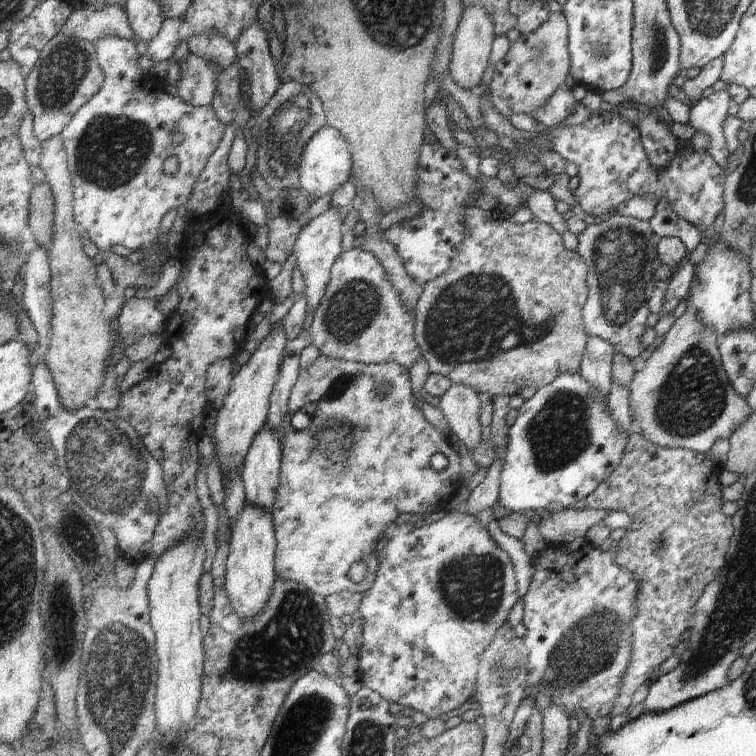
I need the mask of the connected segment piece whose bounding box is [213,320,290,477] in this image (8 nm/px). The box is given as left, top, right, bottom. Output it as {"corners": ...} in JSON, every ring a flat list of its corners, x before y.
{"corners":[[283,320,280,324,275,323,274,326,275,330,265,337,251,354,248,362,241,366,237,374,234,375,231,392,225,398,225,404,216,416,213,441,216,443,216,454,222,477,224,474,233,474,235,468,243,467,253,441,268,423,272,396,284,363,285,346,290,341,283,328]]}

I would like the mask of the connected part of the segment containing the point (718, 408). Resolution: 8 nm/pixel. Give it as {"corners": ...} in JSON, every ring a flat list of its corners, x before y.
{"corners":[[686,306,685,312,675,319,668,331,665,333,665,338,663,338,661,344,654,349,646,361,635,369,635,374,633,374,633,378,627,388,627,390,629,390,628,415,632,420,630,423,632,432,637,432,638,435,643,436,647,442,651,442,651,444,655,444,655,446,661,448,683,448,696,453,709,451,709,448,711,448,713,443,718,439,729,440,729,436,731,436,733,428,735,428,735,426,739,426,743,420,747,420,747,416,749,416,752,412,750,411,748,404,745,400,743,400,743,397,735,394,735,391,731,388,729,381,727,381,725,371,721,366,721,361,719,360,719,353,717,352,717,340,718,335,715,334,711,328,705,328,705,326,703,326,703,322,699,320,699,316,695,316,695,310]]}

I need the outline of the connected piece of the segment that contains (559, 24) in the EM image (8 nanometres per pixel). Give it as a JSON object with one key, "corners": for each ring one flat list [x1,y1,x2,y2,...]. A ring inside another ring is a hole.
{"corners":[[551,12,549,20,531,34,520,34,519,38,510,44,504,58,494,67,494,76,489,85,489,98,495,108,506,117,513,114,527,114,543,108,547,100,553,96,553,90,565,84,565,76,569,72,568,28,562,12]]}

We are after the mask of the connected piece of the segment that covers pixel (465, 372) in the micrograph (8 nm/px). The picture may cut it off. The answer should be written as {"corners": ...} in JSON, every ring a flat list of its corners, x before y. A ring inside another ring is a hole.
{"corners":[[470,206,465,217,467,232,465,244,459,252,459,256,453,260,451,268,437,280,429,282,423,287,423,292,417,304,416,314,416,339,420,345,423,358,429,363,429,368,435,374,447,376,454,383,466,384,475,388,480,393,492,394,493,396,511,396,512,394,521,394,525,388,543,388,551,384,561,374,578,372,581,363,581,356,585,351,585,344,588,337,585,333,581,315,583,314,584,303,588,298,588,265,581,260,575,250,565,250,553,225,541,222,537,218,532,218,526,223,514,223,511,218,503,214,500,208,491,211,483,210,479,207]]}

